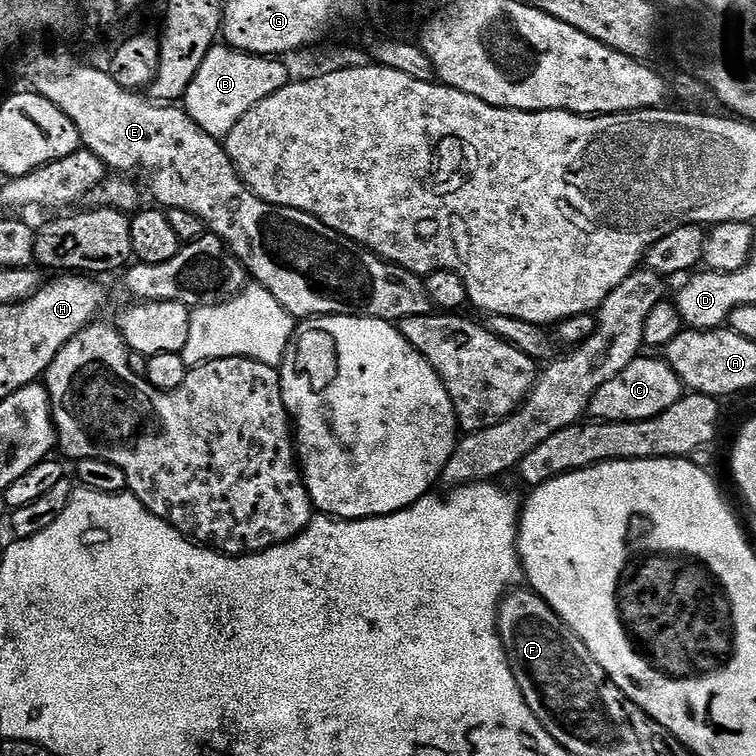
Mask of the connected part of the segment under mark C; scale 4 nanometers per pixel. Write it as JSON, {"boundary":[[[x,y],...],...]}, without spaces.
{"boundary":[[[641,354],[622,370],[606,386],[599,388],[592,401],[588,403],[587,415],[593,421],[597,420],[649,420],[662,410],[670,410],[674,402],[678,402],[680,397],[685,395],[686,389],[683,382],[674,374],[674,370],[668,365],[667,360]]]}

